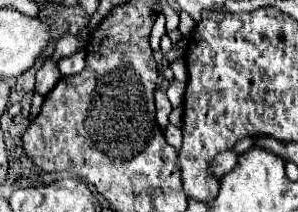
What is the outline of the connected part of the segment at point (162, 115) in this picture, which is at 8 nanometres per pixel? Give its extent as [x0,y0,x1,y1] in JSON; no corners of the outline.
[154,89,172,129]

